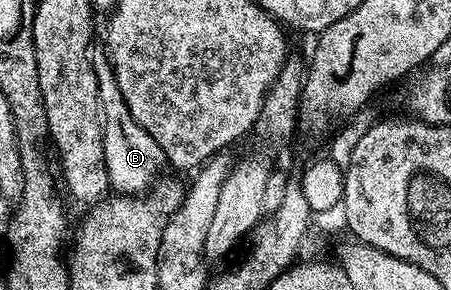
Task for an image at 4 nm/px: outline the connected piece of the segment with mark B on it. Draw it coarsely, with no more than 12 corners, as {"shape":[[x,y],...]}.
{"shape":[[108,55],[93,56],[109,187],[145,194],[167,161],[131,118]]}

